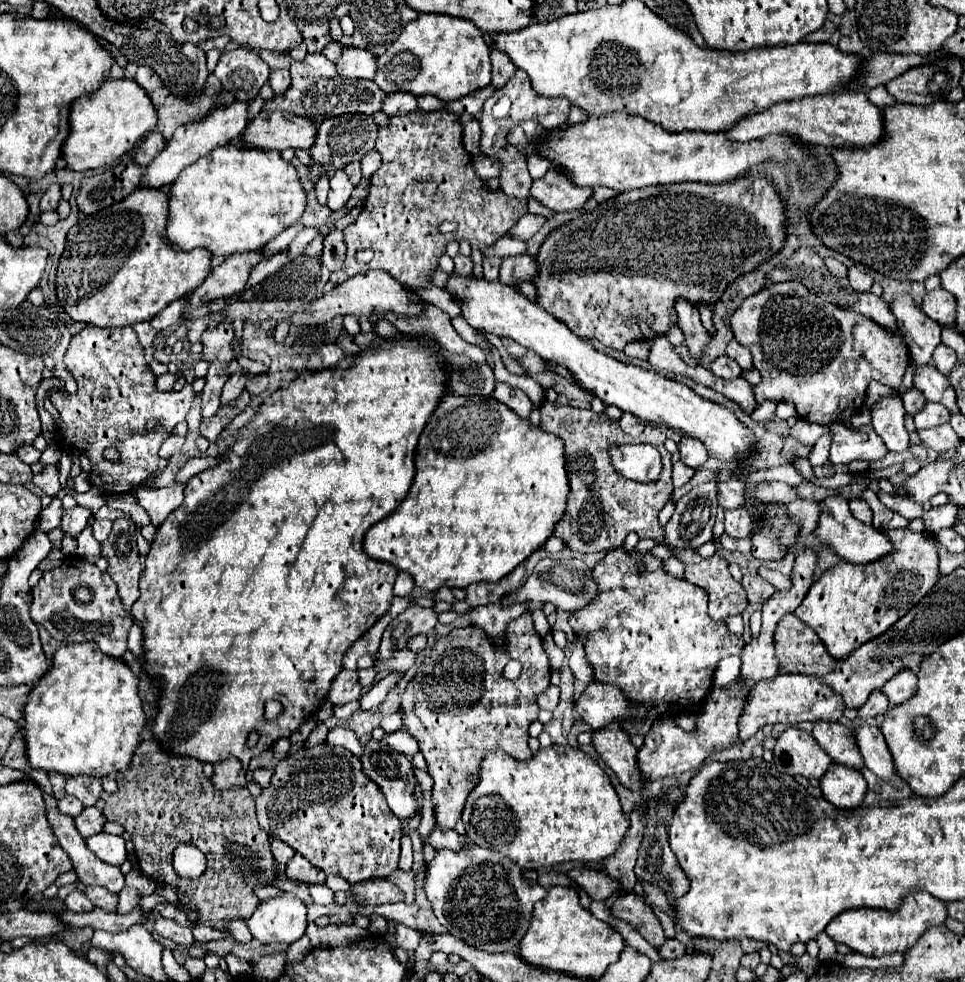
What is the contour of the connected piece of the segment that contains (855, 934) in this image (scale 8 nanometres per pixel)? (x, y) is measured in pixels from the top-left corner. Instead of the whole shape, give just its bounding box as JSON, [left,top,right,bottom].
[825,891,947,957]

